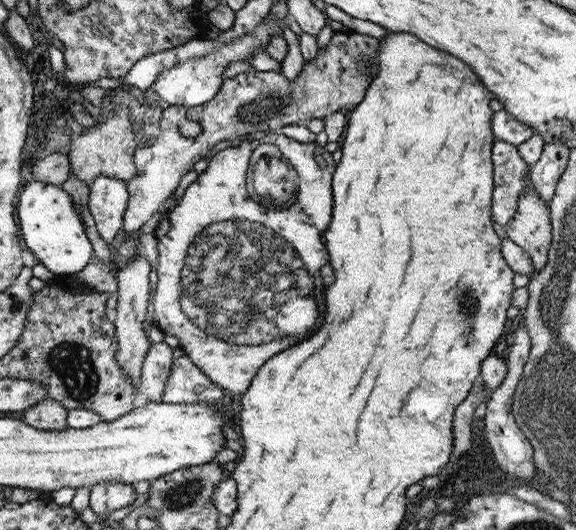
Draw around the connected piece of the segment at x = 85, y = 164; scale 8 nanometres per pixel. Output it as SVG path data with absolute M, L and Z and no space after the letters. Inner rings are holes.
M117 87L114 88L113 95L110 97L109 110L107 96L103 98L104 108L95 114L96 125L88 127L77 139L70 140L66 150L73 175L88 186L94 183L95 178L103 177L103 175L127 182L137 177L138 173L133 160L133 151L144 141L141 128L145 124L143 114L146 106L139 103L129 92Z

